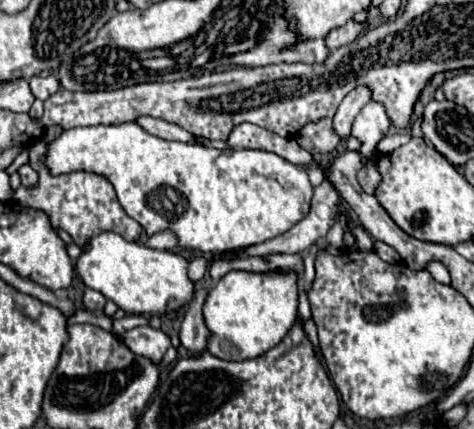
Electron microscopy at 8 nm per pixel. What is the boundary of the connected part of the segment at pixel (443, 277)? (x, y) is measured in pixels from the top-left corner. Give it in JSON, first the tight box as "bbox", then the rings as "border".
{"bbox":[427,260,451,284],"border":[[[431,260],[427,264],[427,270],[431,272],[431,276],[441,282],[441,284],[451,284],[451,276],[449,276],[449,270],[439,262],[439,260]]]}

